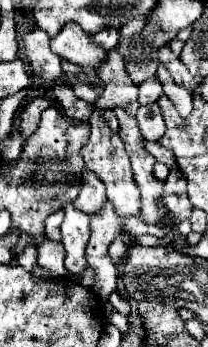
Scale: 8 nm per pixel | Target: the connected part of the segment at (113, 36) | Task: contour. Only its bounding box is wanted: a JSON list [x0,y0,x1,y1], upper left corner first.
[93,27,121,49]

